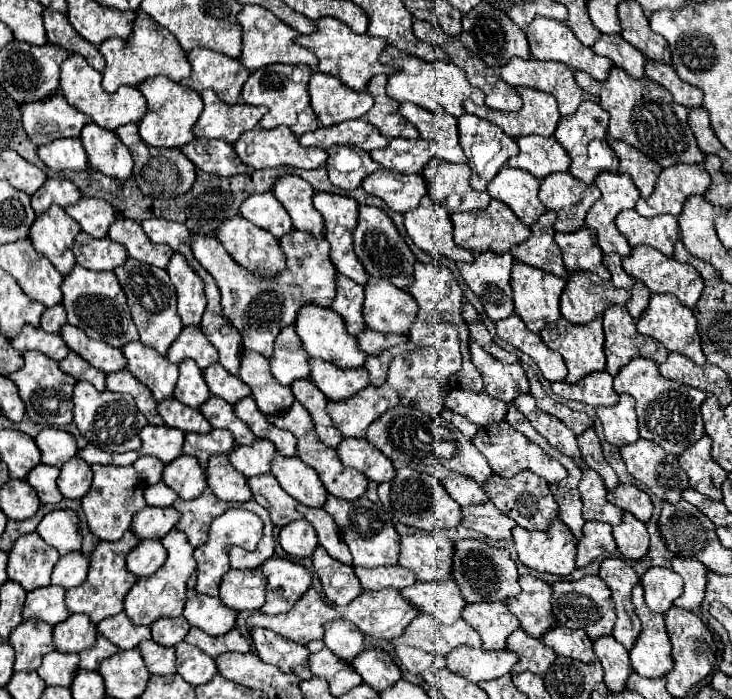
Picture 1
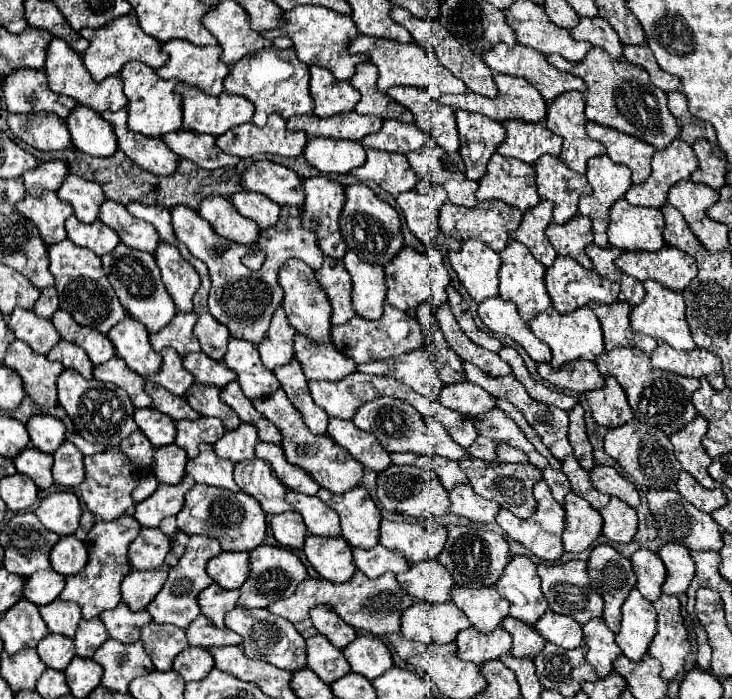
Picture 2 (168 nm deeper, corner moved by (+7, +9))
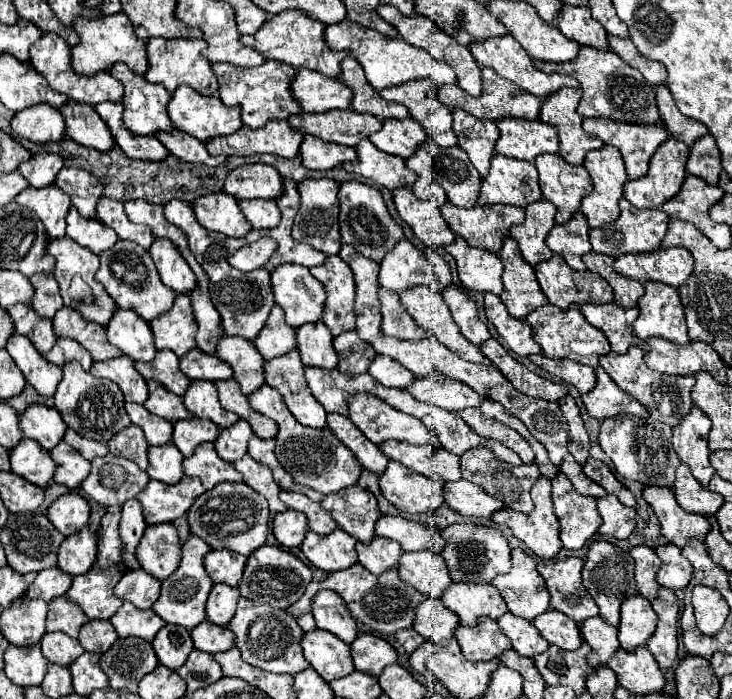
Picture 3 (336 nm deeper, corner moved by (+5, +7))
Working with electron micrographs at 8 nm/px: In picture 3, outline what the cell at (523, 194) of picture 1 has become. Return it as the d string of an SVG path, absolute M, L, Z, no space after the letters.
M498 154L492 158L490 174L482 180L482 188L480 188L480 196L478 196L480 206L512 204L512 206L526 208L530 202L536 202L538 198L542 198L542 192L538 186L538 172L536 172L536 166L532 162L522 162L522 160L498 156Z

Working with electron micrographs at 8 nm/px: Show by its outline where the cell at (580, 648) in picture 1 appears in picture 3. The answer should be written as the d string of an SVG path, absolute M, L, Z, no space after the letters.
M546 610L534 620L534 626L540 630L542 638L548 640L548 644L562 650L576 650L582 644L578 624L558 610Z

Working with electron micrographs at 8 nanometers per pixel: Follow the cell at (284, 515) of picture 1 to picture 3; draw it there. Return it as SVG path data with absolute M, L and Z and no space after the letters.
M248 454L242 456L240 460L236 460L234 468L242 474L244 484L254 488L258 494L262 494L268 500L268 508L270 508L272 514L278 514L278 512L286 510L286 504L278 498L280 488L278 488L278 484L272 478L270 468L262 466L260 462L254 462Z

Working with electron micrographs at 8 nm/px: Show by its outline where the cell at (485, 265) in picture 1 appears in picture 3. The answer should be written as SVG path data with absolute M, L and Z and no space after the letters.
M456 238L446 246L456 260L458 278L466 290L502 294L502 262L496 254L470 246L464 238Z

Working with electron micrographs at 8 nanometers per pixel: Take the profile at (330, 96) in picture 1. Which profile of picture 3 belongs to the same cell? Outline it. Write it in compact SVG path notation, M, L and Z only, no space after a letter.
M306 68L296 70L290 90L304 112L326 112L332 108L344 110L350 106L352 98L352 90L338 78L326 78Z

